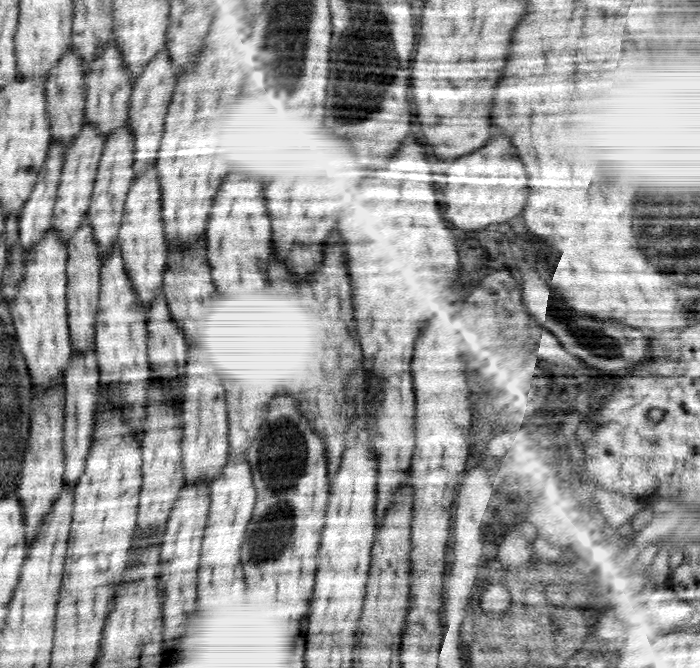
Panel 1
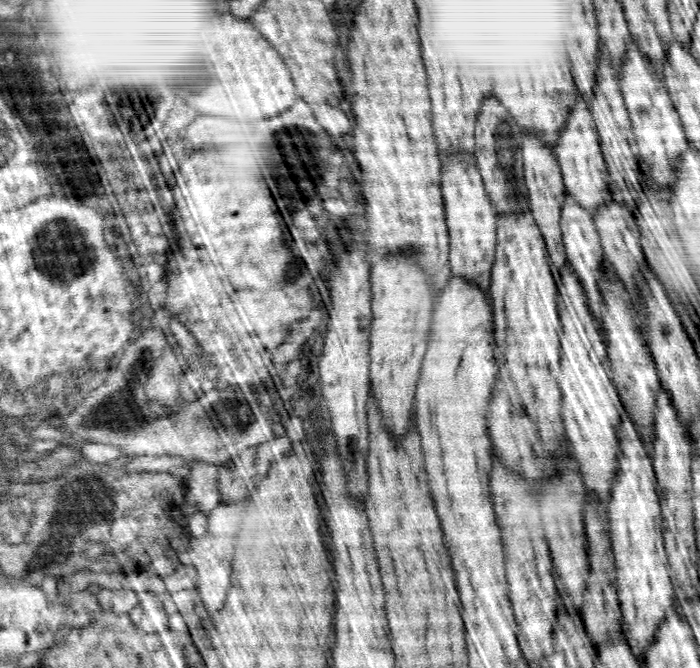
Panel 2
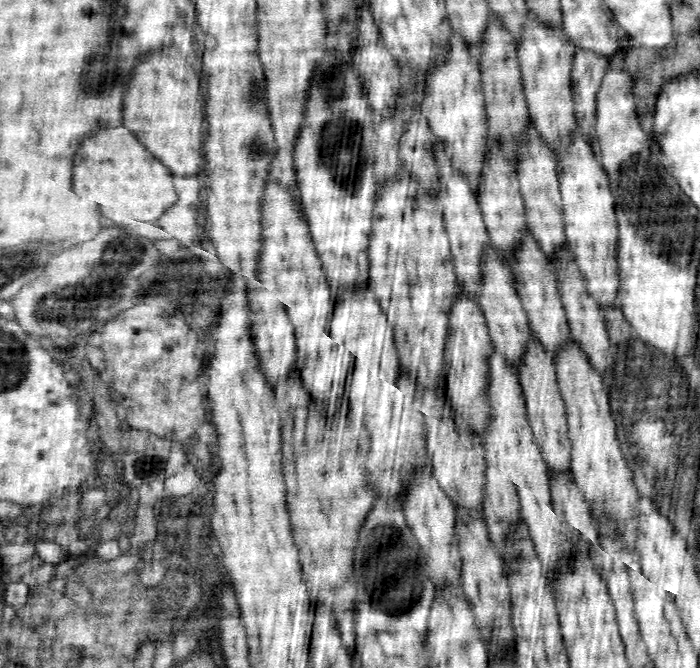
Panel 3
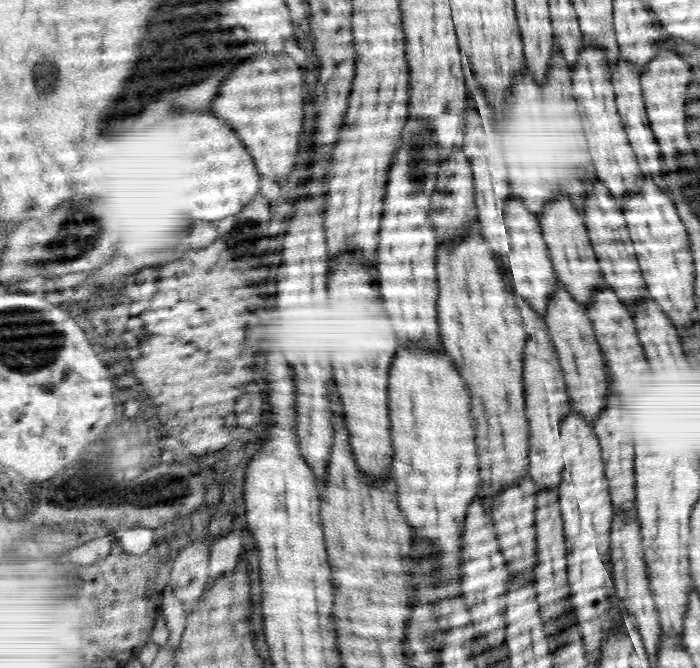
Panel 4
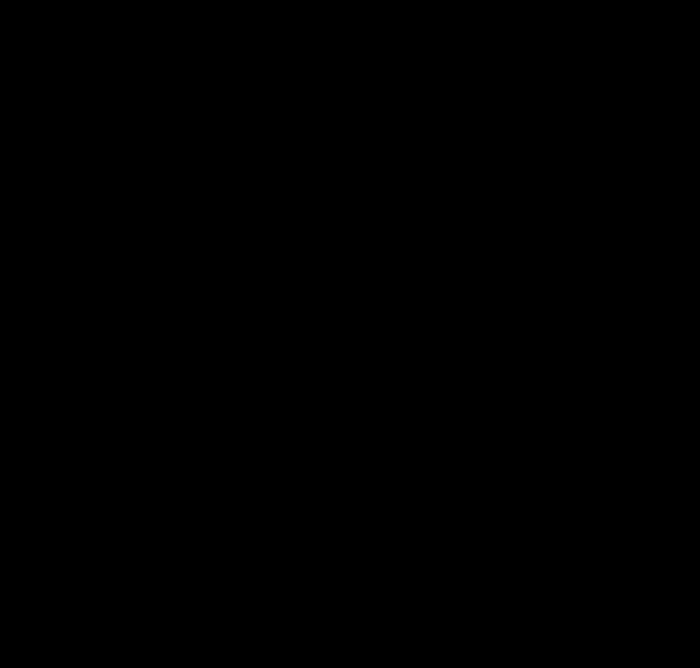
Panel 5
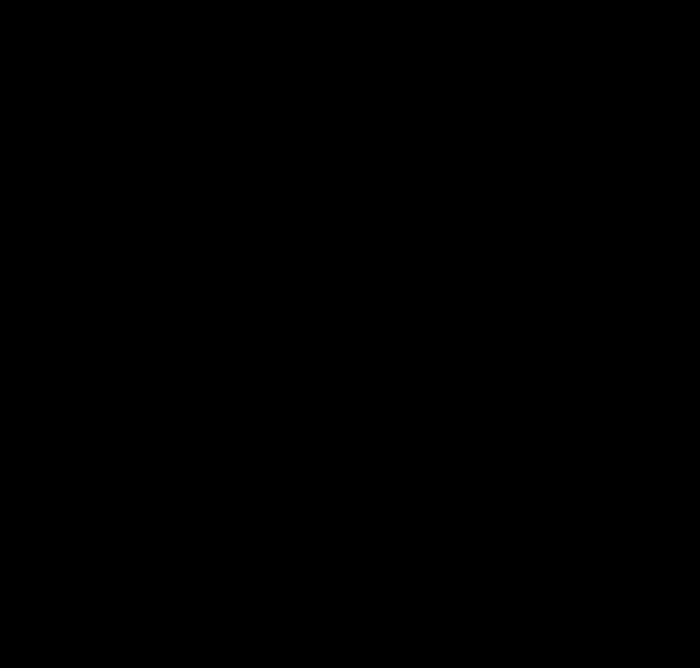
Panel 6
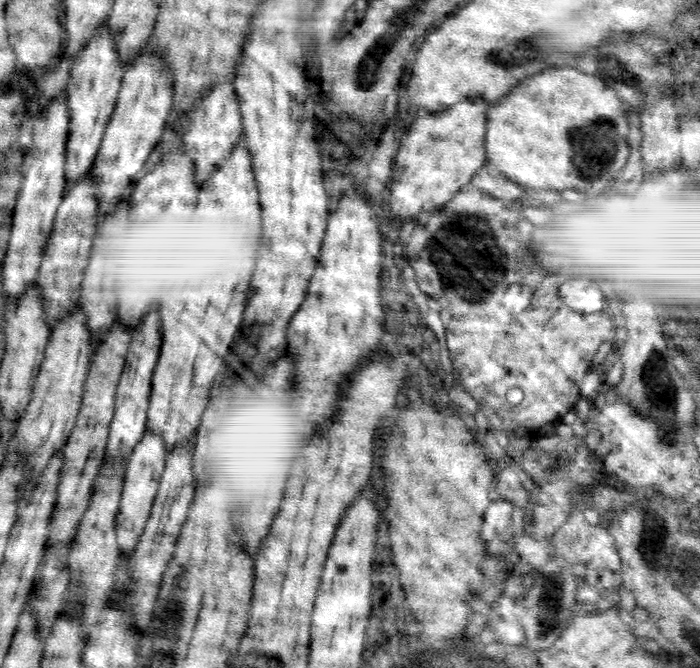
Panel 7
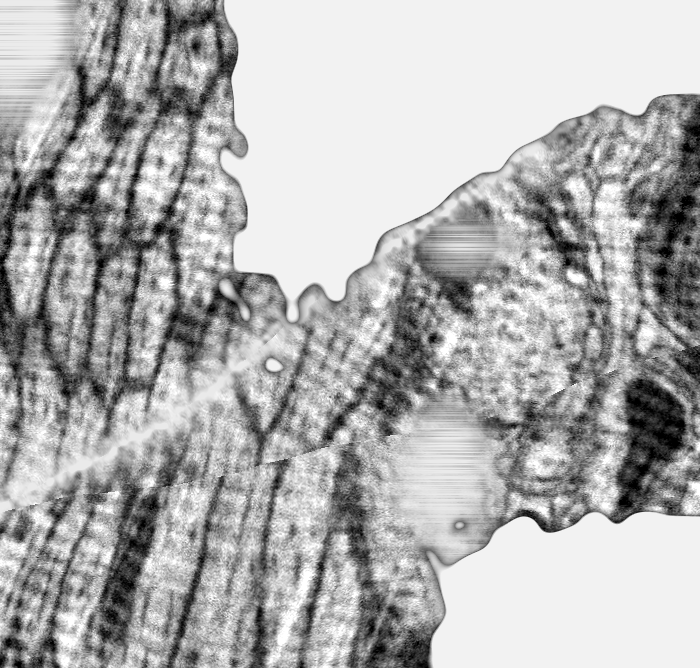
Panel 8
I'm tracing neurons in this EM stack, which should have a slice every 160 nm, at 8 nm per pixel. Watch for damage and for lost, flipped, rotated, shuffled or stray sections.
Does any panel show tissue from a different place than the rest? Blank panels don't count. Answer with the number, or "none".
none

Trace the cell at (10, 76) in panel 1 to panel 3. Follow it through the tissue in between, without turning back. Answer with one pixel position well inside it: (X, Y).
(589, 69)

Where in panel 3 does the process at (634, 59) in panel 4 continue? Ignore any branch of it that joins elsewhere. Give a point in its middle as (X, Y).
(585, 23)

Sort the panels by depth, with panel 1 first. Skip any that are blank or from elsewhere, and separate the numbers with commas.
1, 3, 4, 2, 8, 7

